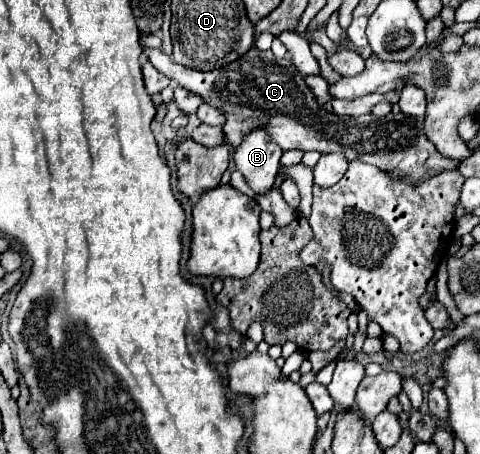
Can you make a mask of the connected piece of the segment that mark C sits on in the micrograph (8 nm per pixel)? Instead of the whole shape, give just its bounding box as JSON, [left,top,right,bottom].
[146,46,458,186]

